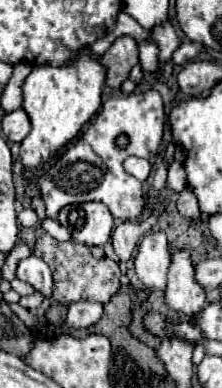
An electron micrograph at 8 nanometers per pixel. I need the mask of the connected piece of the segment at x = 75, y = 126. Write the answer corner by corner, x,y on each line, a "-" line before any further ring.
81,50
75,58
71,58
73,64
69,66
35,66
33,72
27,76
25,84
23,84
23,110
29,114
33,130
29,132
29,136
21,142
21,164
23,164
23,178
25,180
35,180
37,174
35,170
39,170
45,162
49,162
63,146
67,146
73,138
77,138
77,134
81,132
81,128
93,118
93,114
99,110
101,106
101,88
105,84
105,68
99,62
99,56
91,56
87,50

